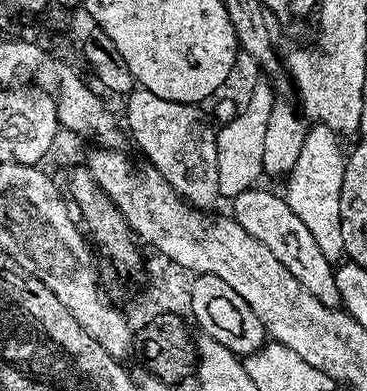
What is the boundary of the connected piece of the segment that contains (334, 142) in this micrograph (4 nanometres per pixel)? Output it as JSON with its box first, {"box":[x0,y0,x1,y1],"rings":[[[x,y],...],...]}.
{"box":[285,127,346,261],"rings":[[[315,127],[306,132],[303,136],[301,154],[297,156],[297,161],[293,165],[290,175],[286,176],[287,191],[285,198],[289,209],[301,217],[301,222],[309,228],[309,233],[313,233],[313,241],[321,248],[321,253],[332,261],[339,261],[345,255],[345,237],[341,237],[341,185],[342,175],[345,173],[346,158],[345,151],[339,148],[340,136],[331,127]]]}

